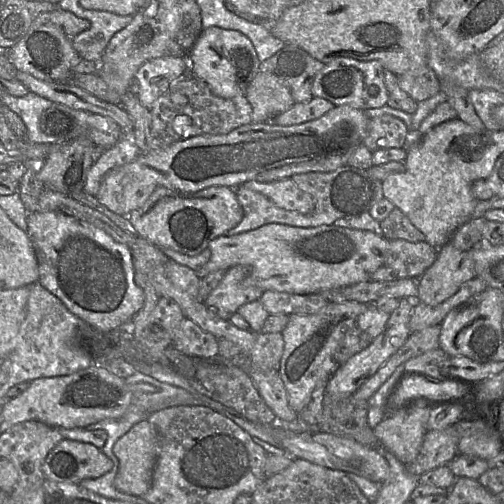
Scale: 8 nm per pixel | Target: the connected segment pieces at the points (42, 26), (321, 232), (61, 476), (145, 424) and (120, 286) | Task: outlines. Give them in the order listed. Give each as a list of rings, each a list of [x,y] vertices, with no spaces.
[[[57,7],[51,12],[42,13],[32,22],[21,40],[8,50],[8,58],[20,71],[37,79],[49,82],[66,82],[73,73],[73,66],[79,55],[72,47],[72,40],[90,27],[90,22]]]
[[[271,222],[210,241],[210,259],[196,273],[202,278],[218,270],[244,265],[249,269],[253,284],[263,290],[311,294],[371,280],[372,274],[385,262],[388,242],[372,231],[335,224],[301,227]]]
[[[66,438],[48,453],[42,465],[46,479],[75,484],[98,478],[111,468],[112,461],[101,448]]]
[[[144,419],[121,435],[113,446],[119,459],[114,486],[120,491],[142,496],[151,487],[158,450],[155,426]]]
[[[30,212],[27,227],[38,260],[38,282],[81,321],[103,332],[114,333],[127,325],[143,307],[144,289],[137,283],[133,256],[126,244],[116,241],[103,229],[59,212]]]

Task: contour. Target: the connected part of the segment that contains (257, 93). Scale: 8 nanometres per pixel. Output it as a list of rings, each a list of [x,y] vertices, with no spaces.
[[[259,70],[245,95],[252,106],[253,123],[270,122],[295,103],[288,87],[275,75]]]

